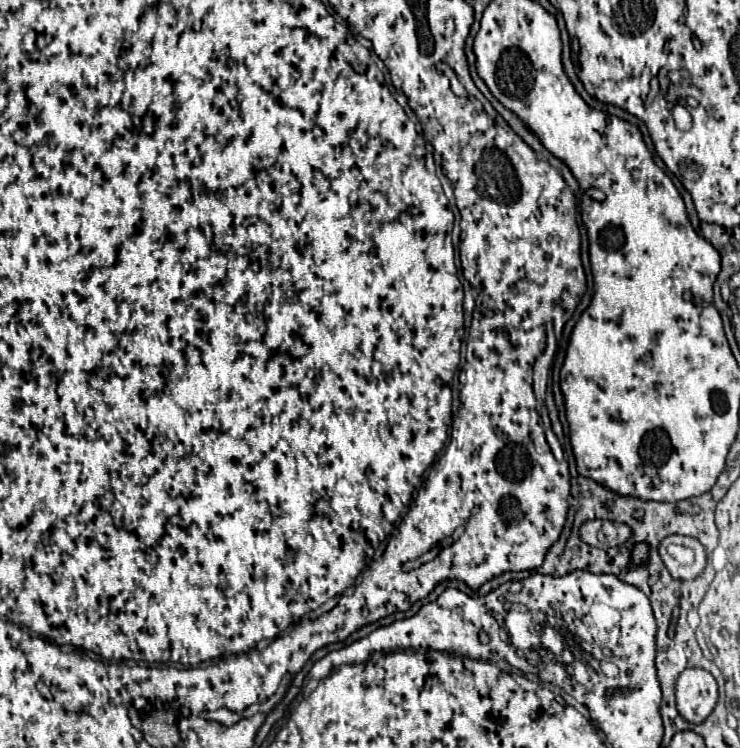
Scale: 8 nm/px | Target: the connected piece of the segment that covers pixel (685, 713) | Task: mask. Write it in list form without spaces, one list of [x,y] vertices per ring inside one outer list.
[[[690,667],[676,681],[678,713],[690,723],[702,723],[718,701],[718,685],[710,671]]]

